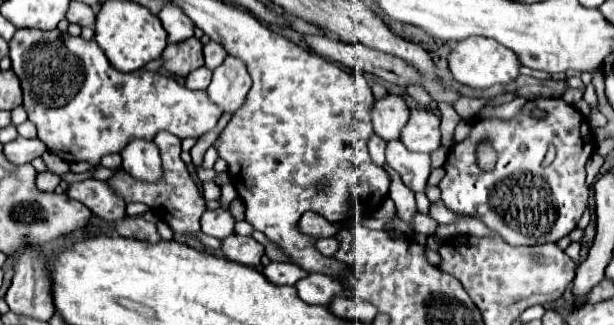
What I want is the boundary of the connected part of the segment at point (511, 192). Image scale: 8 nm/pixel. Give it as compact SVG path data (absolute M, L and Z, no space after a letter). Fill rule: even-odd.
M539 98L531 100L523 106L521 114L513 120L477 120L471 136L465 142L459 142L451 148L447 162L443 166L445 176L439 184L441 200L443 204L461 216L471 216L487 224L491 230L499 232L501 238L513 246L537 246L547 242L559 242L563 236L569 236L575 228L583 212L587 210L589 200L589 188L585 184L585 162L589 160L593 152L593 136L591 126L587 118L575 110L571 104L567 104L561 98ZM543 110L543 118L535 118L531 112ZM489 142L493 144L493 150L497 152L497 162L493 170L481 170L477 166L477 144ZM547 146L555 146L557 156L555 160L543 168L543 156L547 152Z

